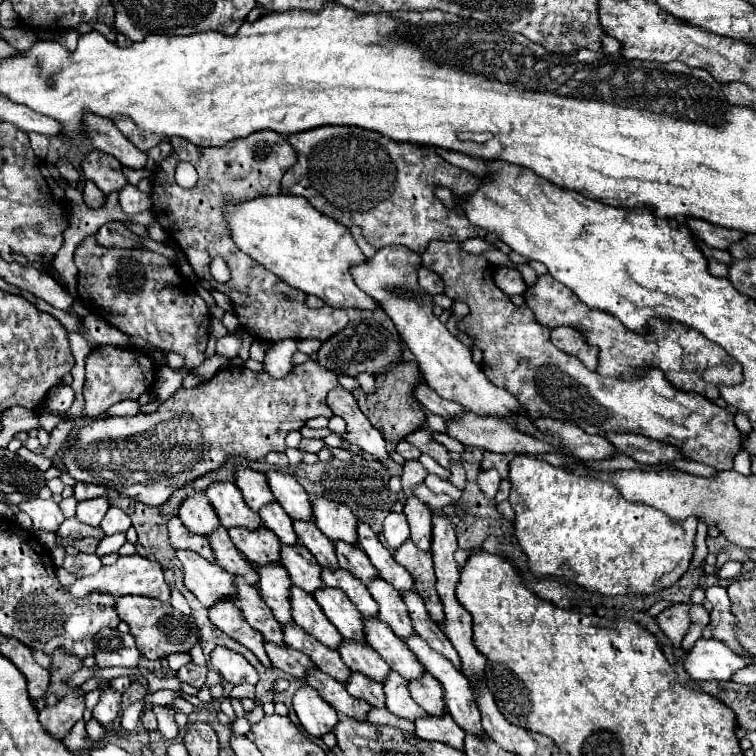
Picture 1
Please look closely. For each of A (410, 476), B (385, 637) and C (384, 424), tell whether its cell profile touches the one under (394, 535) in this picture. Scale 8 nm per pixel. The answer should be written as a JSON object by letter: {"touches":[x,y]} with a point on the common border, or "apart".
{"A":"apart","B":"apart","C":"apart"}

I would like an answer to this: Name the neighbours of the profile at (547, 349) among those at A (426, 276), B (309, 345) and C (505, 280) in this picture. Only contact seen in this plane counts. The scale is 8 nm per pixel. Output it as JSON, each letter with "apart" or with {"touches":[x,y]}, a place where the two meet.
{"A":{"touches":[436,274]},"B":"apart","C":{"touches":[498,286]}}

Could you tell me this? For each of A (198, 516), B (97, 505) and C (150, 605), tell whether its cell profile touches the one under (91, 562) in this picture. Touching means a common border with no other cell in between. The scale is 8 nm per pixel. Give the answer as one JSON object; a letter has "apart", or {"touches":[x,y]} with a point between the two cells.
{"A":"apart","B":"apart","C":"apart"}

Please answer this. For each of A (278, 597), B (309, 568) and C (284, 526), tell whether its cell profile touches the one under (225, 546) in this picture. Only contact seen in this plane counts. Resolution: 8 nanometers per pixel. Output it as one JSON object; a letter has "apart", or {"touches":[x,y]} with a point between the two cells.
{"A":{"touches":[255,574]},"B":"apart","C":"apart"}

